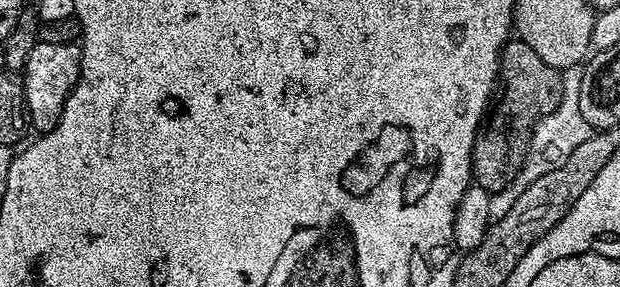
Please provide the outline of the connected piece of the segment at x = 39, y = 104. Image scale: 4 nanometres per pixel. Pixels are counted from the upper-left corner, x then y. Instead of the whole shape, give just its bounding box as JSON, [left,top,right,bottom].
[21,40,82,135]

